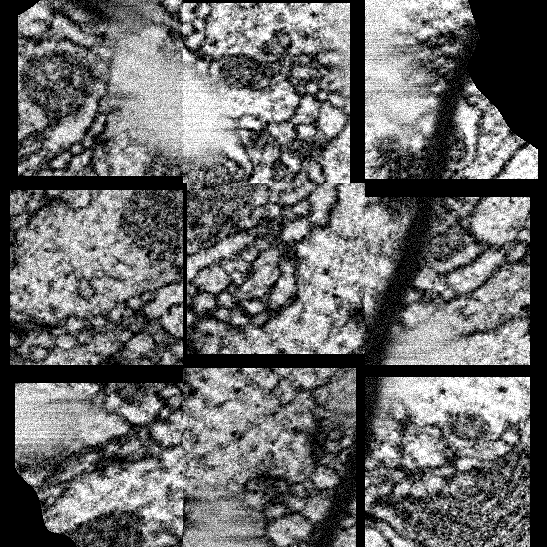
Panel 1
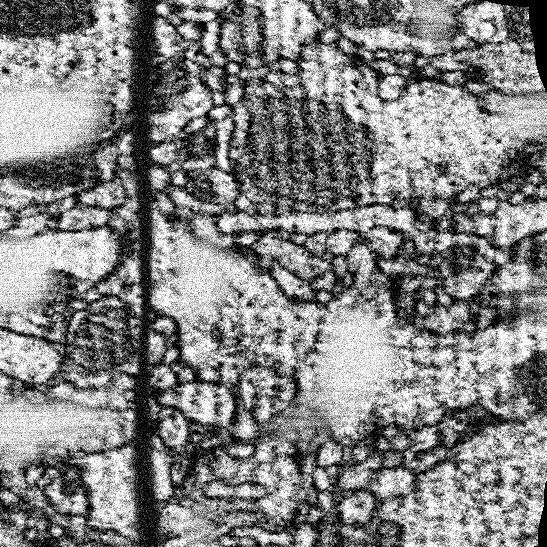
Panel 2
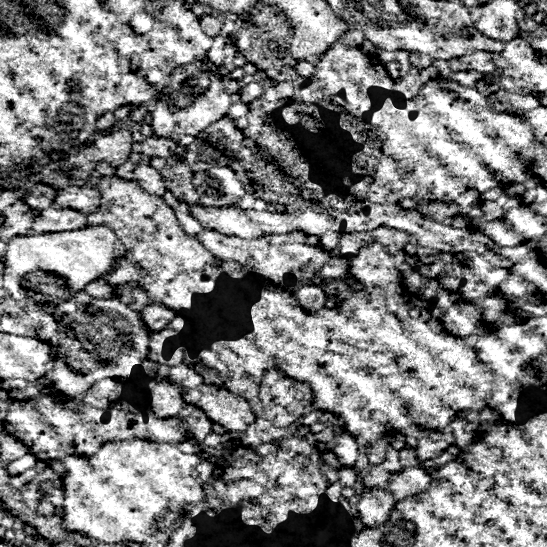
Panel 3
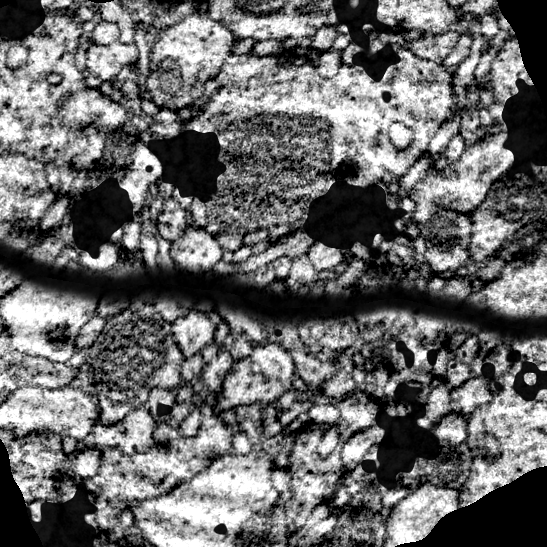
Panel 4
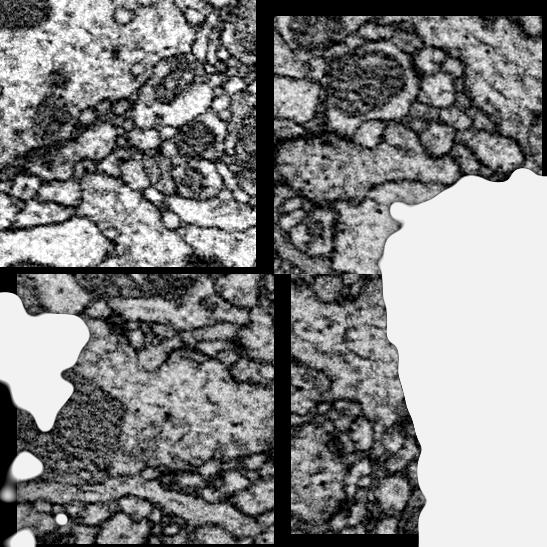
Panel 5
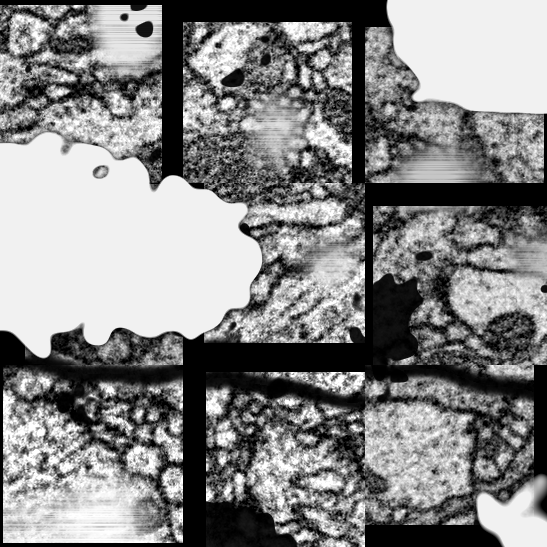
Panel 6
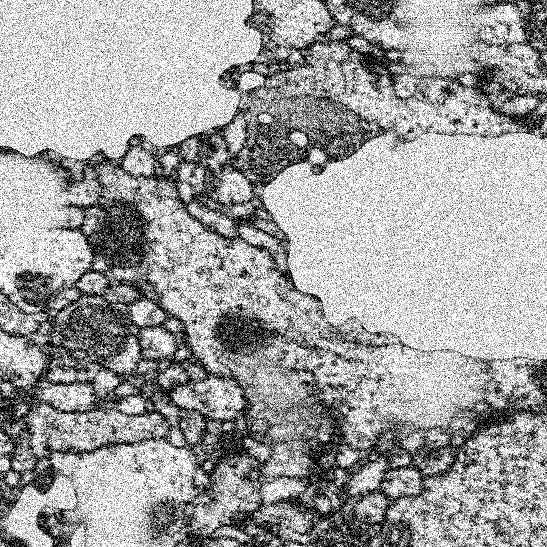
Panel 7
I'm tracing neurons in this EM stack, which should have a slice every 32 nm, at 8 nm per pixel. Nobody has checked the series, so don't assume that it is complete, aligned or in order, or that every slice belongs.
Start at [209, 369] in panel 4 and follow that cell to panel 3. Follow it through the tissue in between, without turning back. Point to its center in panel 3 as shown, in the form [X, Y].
[184, 376]

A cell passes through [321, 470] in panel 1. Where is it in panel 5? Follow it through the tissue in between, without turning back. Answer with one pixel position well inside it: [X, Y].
[362, 432]

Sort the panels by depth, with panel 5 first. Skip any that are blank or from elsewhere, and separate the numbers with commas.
5, 3, 6, 2, 1, 7, 4

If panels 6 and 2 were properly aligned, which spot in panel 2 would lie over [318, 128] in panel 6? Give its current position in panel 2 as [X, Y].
[198, 97]

